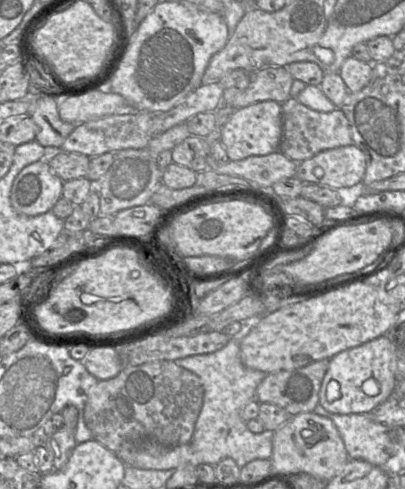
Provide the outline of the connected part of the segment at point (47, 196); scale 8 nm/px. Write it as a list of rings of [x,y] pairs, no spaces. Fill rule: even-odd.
[[[46,159],[29,164],[13,182],[10,193],[11,205],[17,213],[29,217],[51,211],[62,197],[63,184],[64,181],[51,171]]]

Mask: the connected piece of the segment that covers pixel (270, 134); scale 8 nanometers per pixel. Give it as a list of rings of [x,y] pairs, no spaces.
[[[260,101],[238,108],[222,127],[220,142],[230,161],[263,156],[278,151],[282,137],[282,106],[275,101]]]

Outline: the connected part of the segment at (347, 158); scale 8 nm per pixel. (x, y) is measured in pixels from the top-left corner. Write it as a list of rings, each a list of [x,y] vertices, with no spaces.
[[[352,144],[324,150],[298,163],[295,177],[303,183],[314,183],[337,190],[361,183],[365,171],[365,154]]]

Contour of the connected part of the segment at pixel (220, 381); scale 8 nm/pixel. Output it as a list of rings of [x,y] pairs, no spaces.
[[[230,339],[222,349],[193,355],[175,363],[196,374],[204,387],[203,406],[190,441],[190,464],[215,466],[224,458],[233,459],[239,468],[256,459],[271,459],[275,431],[253,433],[242,419],[242,410],[255,399],[256,390],[266,373],[245,366],[240,358],[240,340]]]

